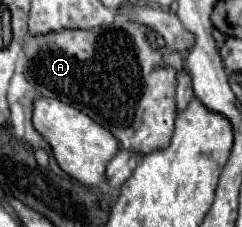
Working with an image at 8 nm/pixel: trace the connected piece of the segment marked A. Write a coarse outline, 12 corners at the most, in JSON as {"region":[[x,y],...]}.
{"region":[[149,25],[27,37],[39,95],[123,149],[169,145],[175,69]]}

